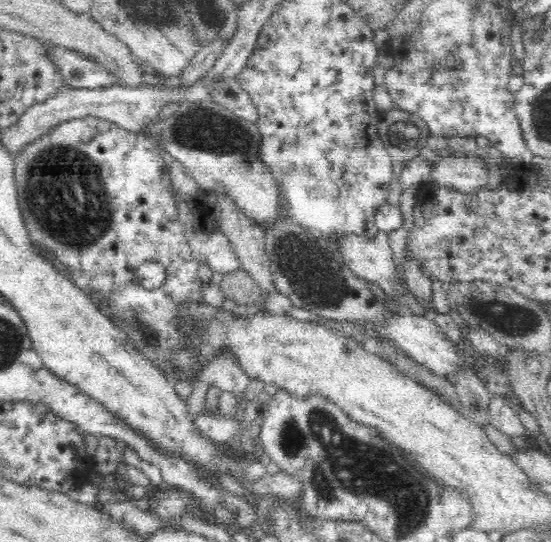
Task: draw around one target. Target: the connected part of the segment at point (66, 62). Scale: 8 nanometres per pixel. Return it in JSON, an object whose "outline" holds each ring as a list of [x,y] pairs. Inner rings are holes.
{"outline":[[[56,46],[51,54],[53,64],[69,87],[97,88],[119,84],[119,79],[106,71],[103,65],[81,53]]]}

